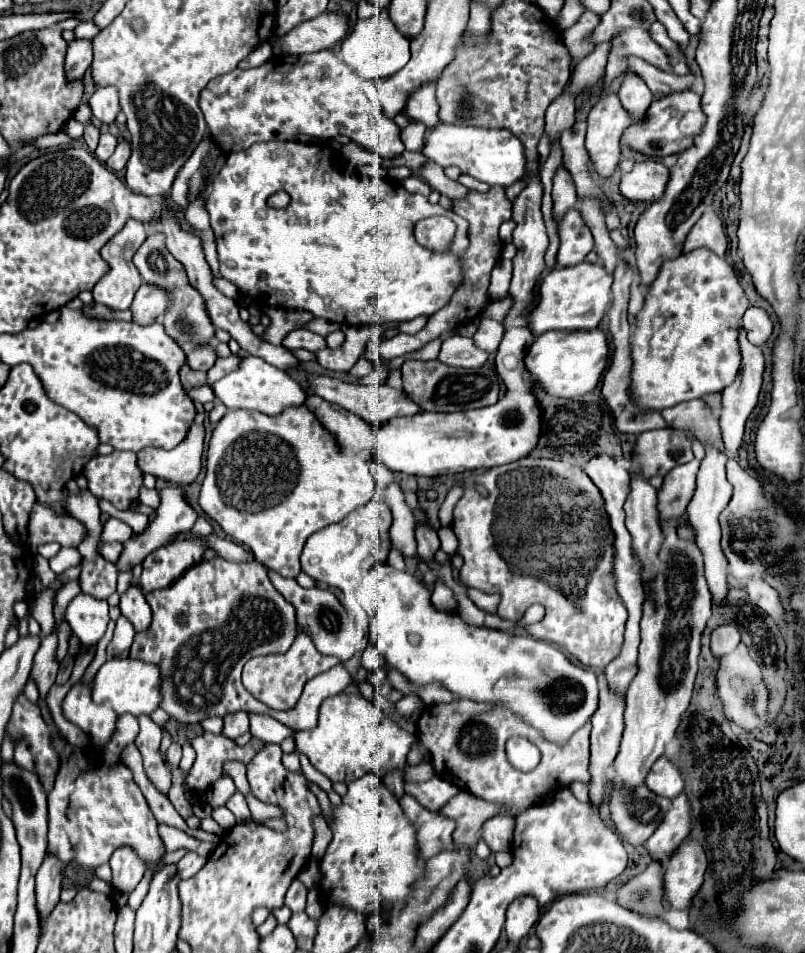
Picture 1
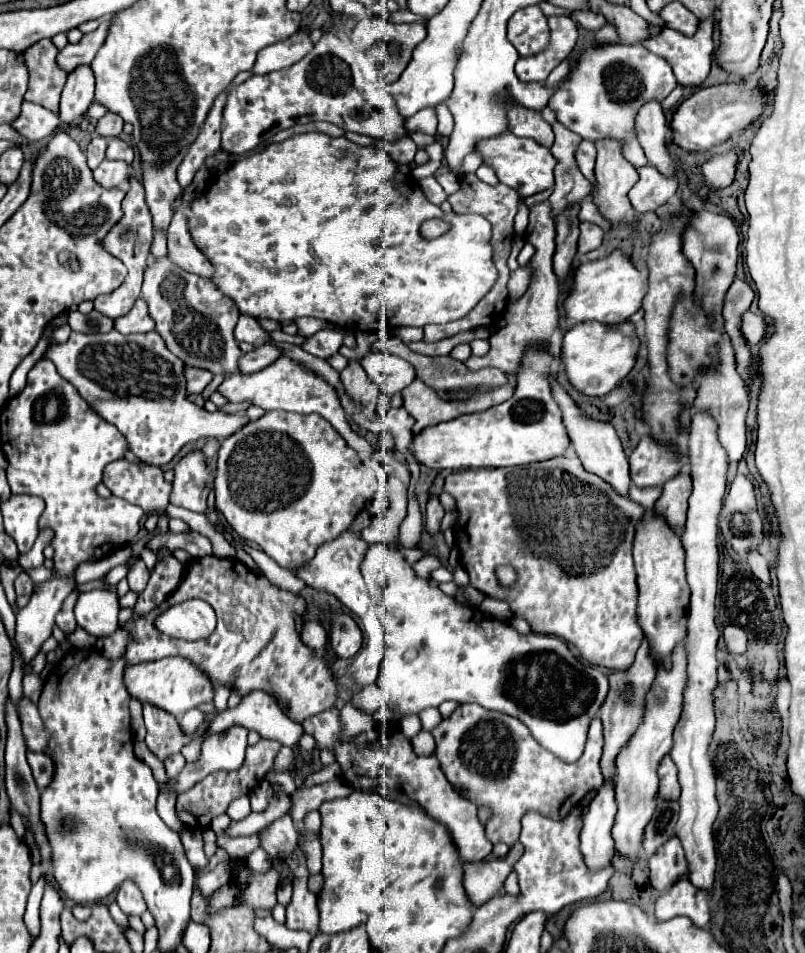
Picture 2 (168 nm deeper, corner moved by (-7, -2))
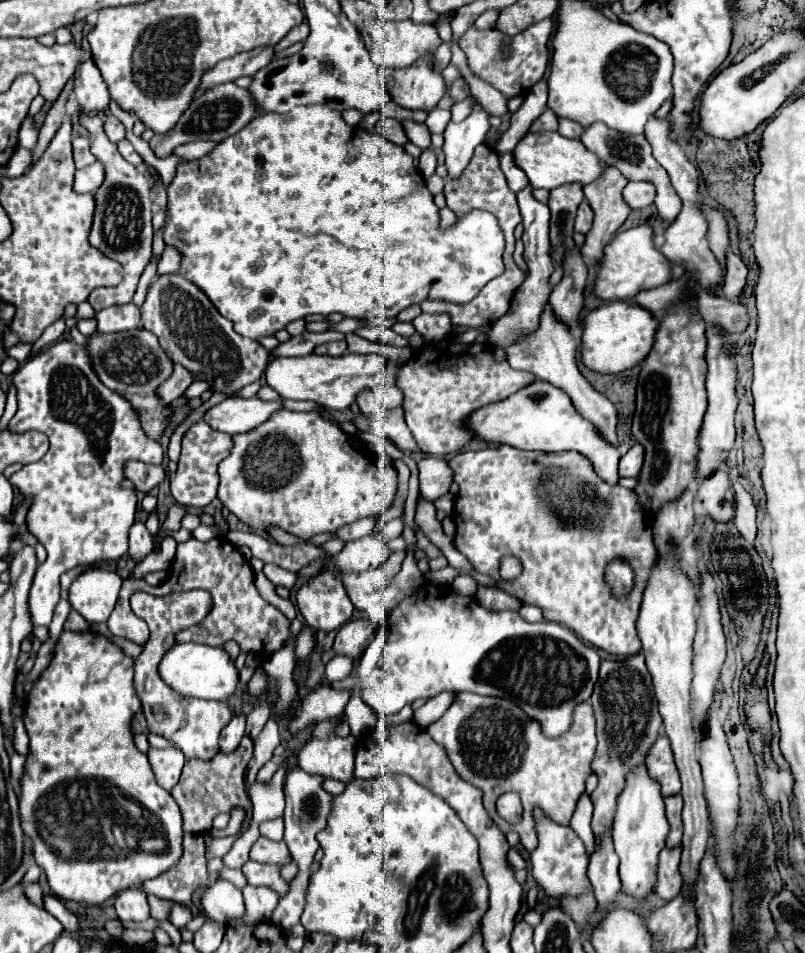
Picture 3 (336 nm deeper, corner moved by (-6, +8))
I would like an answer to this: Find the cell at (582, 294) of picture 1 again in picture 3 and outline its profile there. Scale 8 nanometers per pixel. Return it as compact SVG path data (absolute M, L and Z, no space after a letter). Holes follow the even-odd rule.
M638 225L618 233L616 239L604 249L604 259L598 267L594 293L604 301L610 301L610 299L634 301L636 293L668 283L672 275L674 275L674 263L668 261L668 257L656 249L654 229L650 225Z

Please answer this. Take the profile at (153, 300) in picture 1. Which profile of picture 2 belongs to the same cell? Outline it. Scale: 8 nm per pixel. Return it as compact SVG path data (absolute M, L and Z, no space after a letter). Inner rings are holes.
M139 299L139 301L135 303L135 307L133 307L127 315L115 319L115 329L117 329L119 333L125 333L125 335L129 335L129 333L147 333L147 331L153 331L155 325L153 325L153 319L149 317L147 311L149 311L149 309L145 309L145 299Z

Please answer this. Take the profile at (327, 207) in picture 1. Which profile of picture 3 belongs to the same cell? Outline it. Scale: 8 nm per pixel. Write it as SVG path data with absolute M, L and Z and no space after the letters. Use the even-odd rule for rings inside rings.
M300 105L288 113L264 113L248 123L236 135L218 143L208 155L196 161L180 161L174 179L166 187L168 193L168 217L164 229L164 243L174 247L182 255L180 273L196 283L214 307L234 323L234 331L250 337L272 337L276 331L284 329L290 321L304 319L306 315L322 313L344 313L346 317L356 319L378 319L378 317L396 317L402 309L412 303L422 303L426 299L444 299L452 303L468 303L478 291L494 277L504 271L502 253L504 253L504 235L488 211L470 211L460 219L458 225L440 231L438 207L430 191L426 189L424 177L414 167L412 157L394 143L388 143L382 135L360 127L348 127L340 115L340 111L330 109L328 105Z

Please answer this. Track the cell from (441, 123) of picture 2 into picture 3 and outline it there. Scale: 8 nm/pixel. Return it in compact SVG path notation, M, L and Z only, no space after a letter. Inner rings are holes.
M468 97L468 99L452 105L452 121L454 121L454 123L464 121L470 113L472 113L472 97Z

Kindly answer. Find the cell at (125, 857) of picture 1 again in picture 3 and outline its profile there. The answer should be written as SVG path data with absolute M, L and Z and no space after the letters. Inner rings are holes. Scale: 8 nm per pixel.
M130 887L124 889L122 893L116 895L116 915L120 921L146 921L150 917L148 913L148 899L144 889L140 887Z

